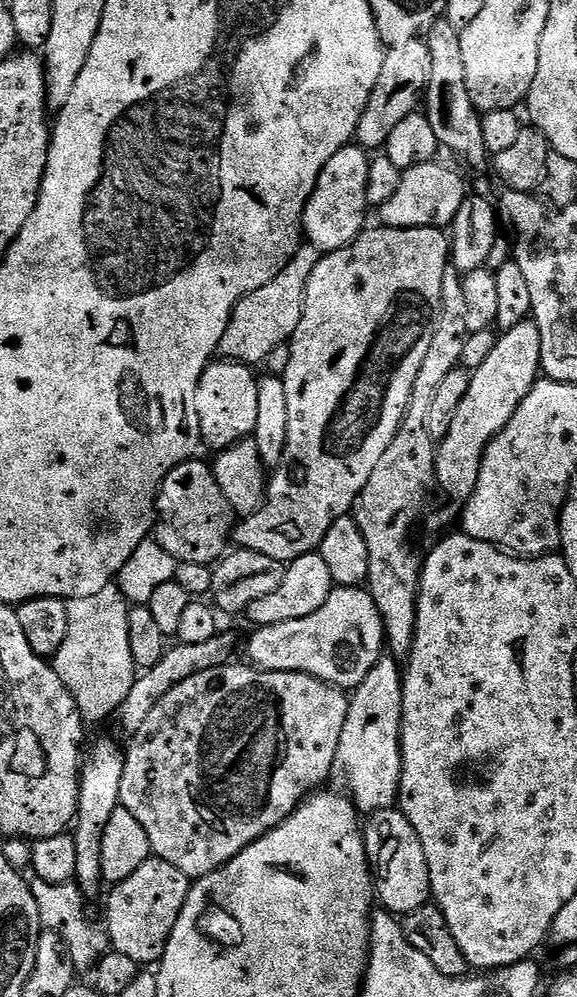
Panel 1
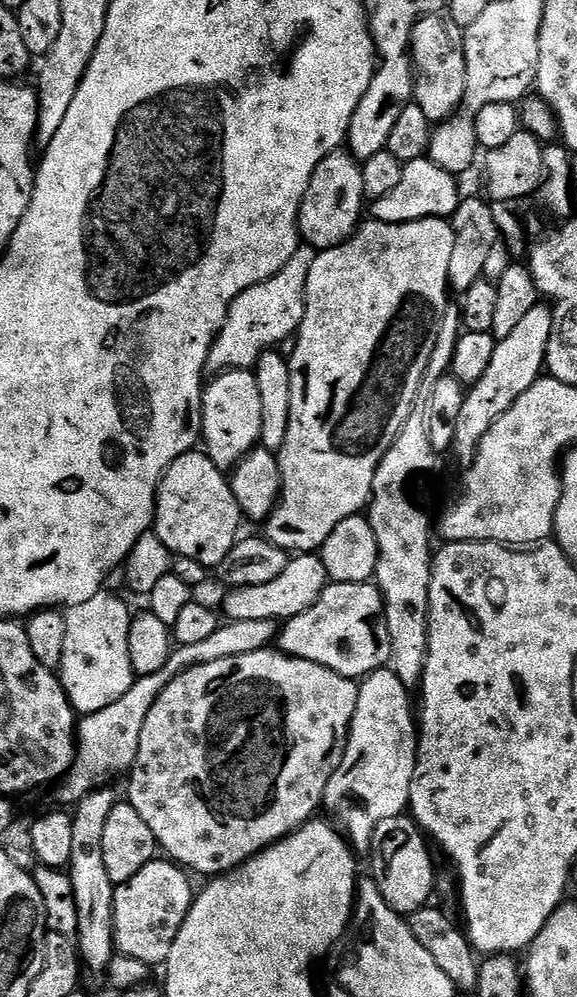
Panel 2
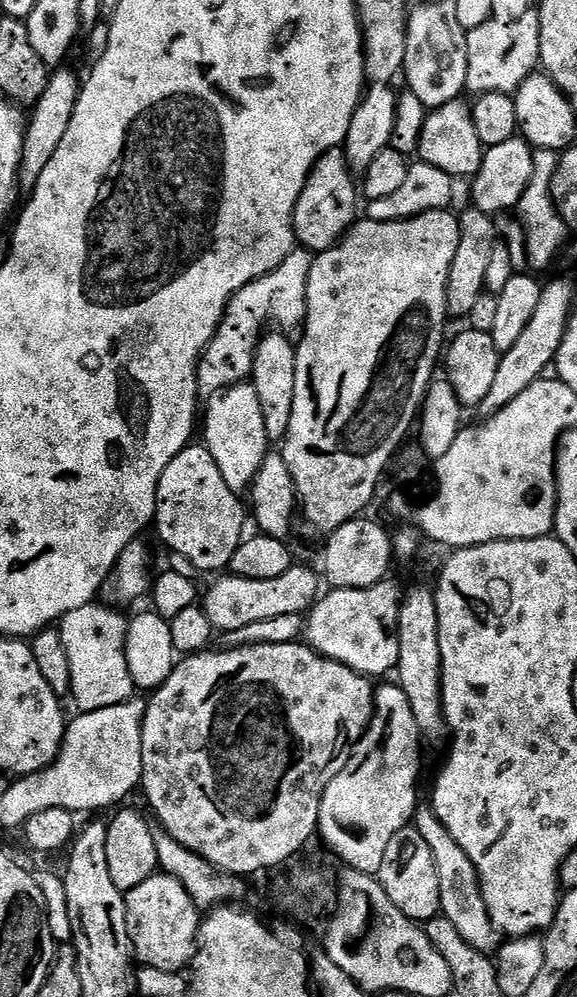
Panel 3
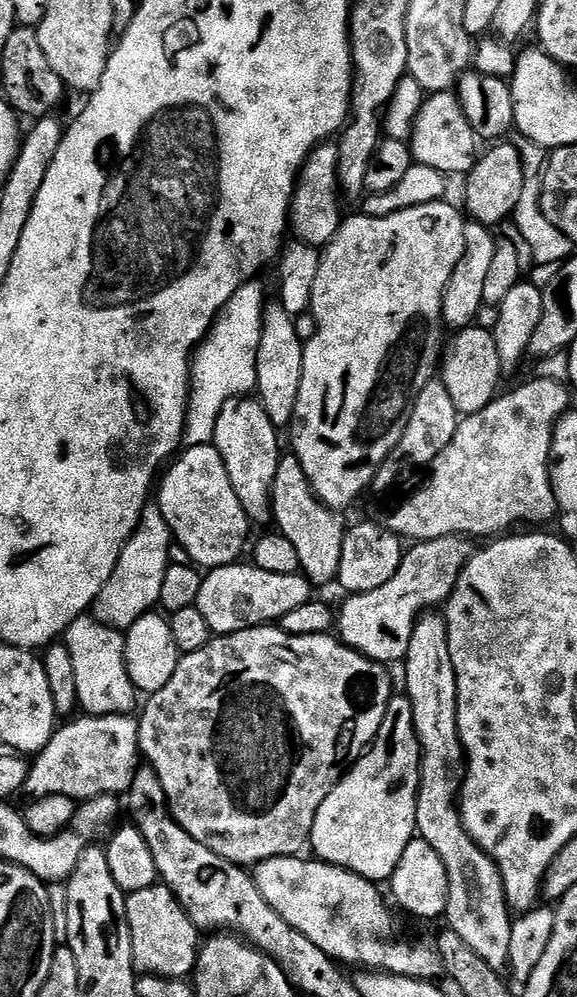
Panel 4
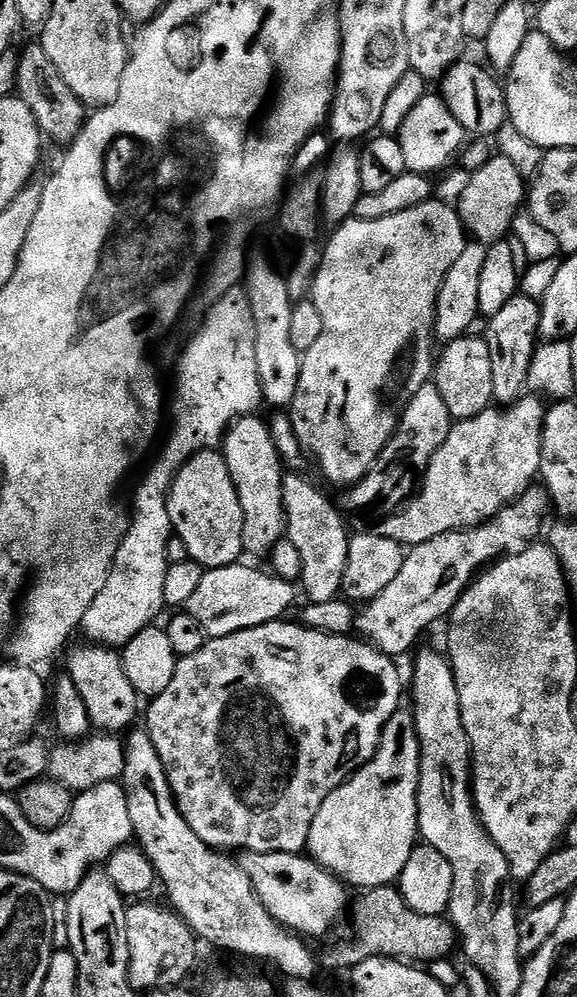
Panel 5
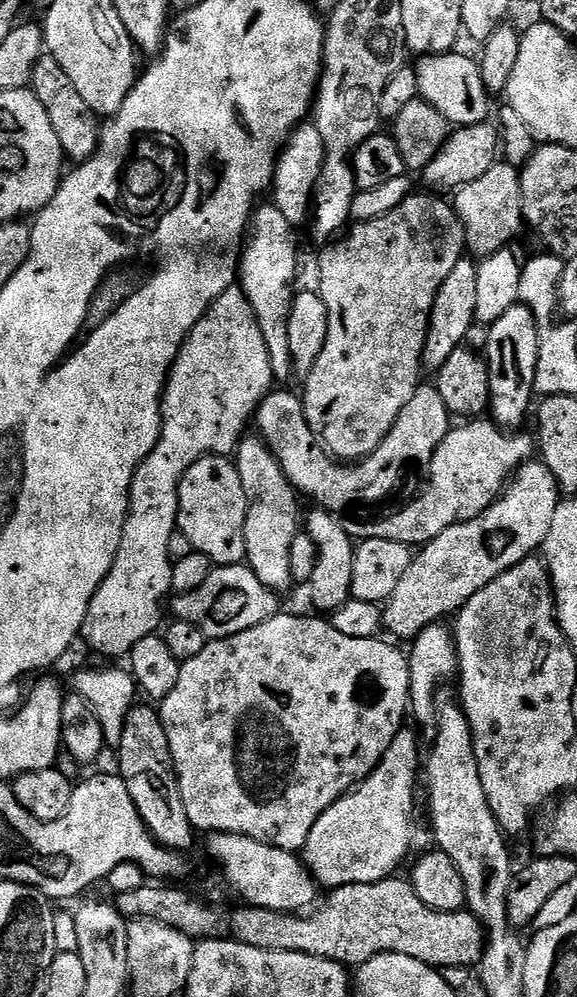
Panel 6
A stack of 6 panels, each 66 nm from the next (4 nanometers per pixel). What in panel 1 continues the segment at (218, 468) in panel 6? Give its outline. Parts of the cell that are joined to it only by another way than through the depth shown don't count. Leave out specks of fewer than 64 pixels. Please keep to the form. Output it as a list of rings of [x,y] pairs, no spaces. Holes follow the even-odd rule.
[[[200,458],[187,460],[174,466],[160,483],[154,539],[179,563],[215,565],[229,551],[237,520],[230,502],[226,502],[226,494],[218,487],[211,463],[203,464]]]

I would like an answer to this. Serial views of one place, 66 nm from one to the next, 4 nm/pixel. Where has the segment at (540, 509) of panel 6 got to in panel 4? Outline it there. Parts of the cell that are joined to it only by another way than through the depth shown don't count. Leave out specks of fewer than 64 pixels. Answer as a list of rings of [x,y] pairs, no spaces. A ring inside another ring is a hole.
[[[443,536],[437,540],[422,540],[407,549],[390,582],[378,590],[357,592],[335,613],[334,628],[340,643],[366,658],[377,660],[385,666],[399,665],[406,650],[410,650],[410,634],[421,614],[443,605],[454,590],[464,563],[471,558],[474,545],[463,536]]]

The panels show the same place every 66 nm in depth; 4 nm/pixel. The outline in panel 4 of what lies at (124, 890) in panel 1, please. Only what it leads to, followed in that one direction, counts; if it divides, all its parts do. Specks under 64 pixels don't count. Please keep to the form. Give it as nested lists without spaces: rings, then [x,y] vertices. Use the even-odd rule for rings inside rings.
[[[157,882],[146,890],[127,893],[126,918],[130,926],[132,967],[137,973],[165,976],[171,980],[193,975],[198,949],[202,944],[202,932],[169,888]]]

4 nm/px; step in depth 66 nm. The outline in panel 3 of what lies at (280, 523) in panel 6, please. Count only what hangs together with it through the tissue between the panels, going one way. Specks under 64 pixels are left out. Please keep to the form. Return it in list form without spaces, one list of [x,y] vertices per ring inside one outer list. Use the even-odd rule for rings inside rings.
[[[250,382],[235,384],[224,388],[211,397],[208,409],[202,412],[202,432],[204,428],[203,447],[210,450],[226,486],[237,494],[249,491],[262,466],[268,457],[270,441],[266,434],[266,421],[262,418],[262,406],[258,402],[258,390]]]

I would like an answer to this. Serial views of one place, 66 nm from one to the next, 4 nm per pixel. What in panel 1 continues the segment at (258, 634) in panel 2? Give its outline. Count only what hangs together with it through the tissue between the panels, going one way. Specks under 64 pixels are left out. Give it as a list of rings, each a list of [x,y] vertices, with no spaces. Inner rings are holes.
[[[221,631],[208,642],[194,642],[193,644],[176,642],[173,645],[173,648],[171,645],[165,651],[162,662],[158,662],[158,666],[145,668],[137,675],[134,686],[118,713],[118,720],[124,723],[125,733],[136,732],[138,726],[142,726],[142,722],[146,722],[146,714],[150,714],[150,710],[154,710],[154,706],[158,706],[158,702],[162,702],[162,698],[166,694],[170,694],[170,690],[174,690],[174,686],[178,686],[178,682],[186,682],[186,678],[190,678],[196,672],[229,663],[231,656],[228,655],[236,648],[236,636],[232,632]]]

